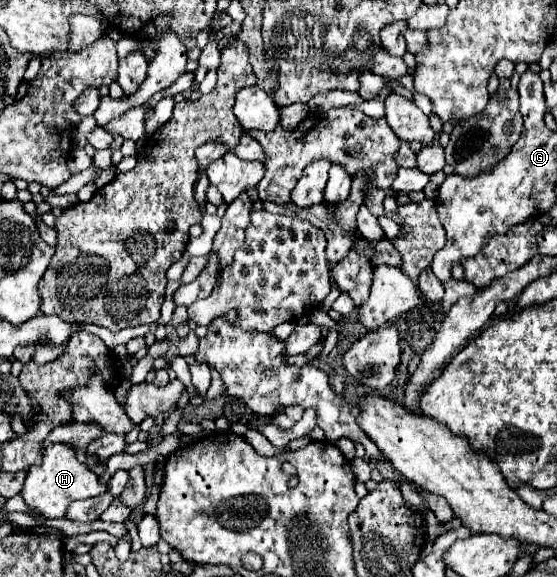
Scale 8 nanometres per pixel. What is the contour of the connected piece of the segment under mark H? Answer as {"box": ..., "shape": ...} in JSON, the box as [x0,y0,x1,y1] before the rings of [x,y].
{"box":[22,443,108,519],"shape":[[[62,443],[50,445],[42,451],[42,463],[34,465],[26,473],[26,481],[22,487],[22,499],[32,509],[30,515],[40,515],[44,519],[64,517],[66,507],[76,499],[88,499],[104,493],[108,489],[106,483],[100,483],[98,475],[92,473],[84,463],[80,463],[74,455],[72,447]]]}

